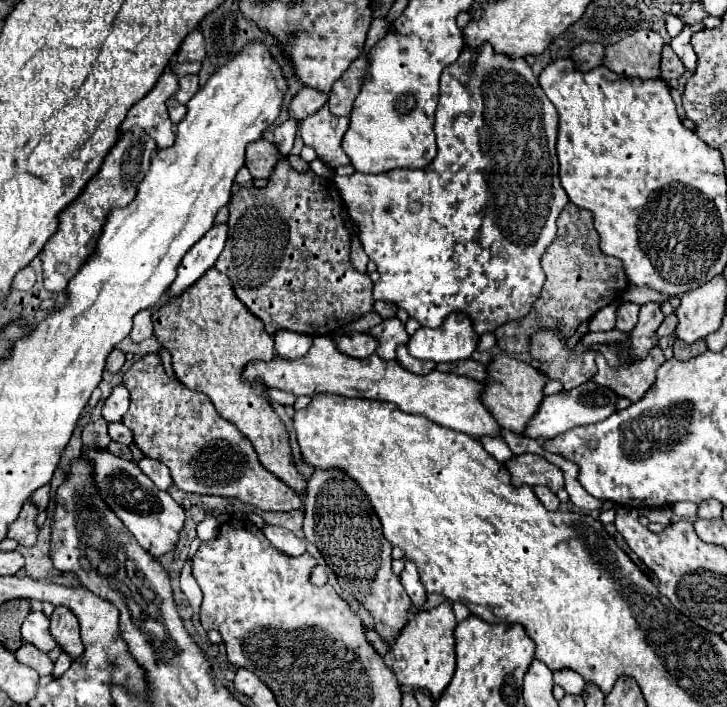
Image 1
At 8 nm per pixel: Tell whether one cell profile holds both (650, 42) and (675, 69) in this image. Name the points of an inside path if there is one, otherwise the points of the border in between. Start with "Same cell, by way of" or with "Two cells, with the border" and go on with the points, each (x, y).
Two cells, with the border (660, 77), (662, 49), (664, 44)

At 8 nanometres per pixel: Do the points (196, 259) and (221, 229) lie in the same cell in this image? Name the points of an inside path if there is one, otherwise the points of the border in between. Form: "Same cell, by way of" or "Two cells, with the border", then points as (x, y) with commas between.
Same cell, by way of (203, 264), (217, 243)

